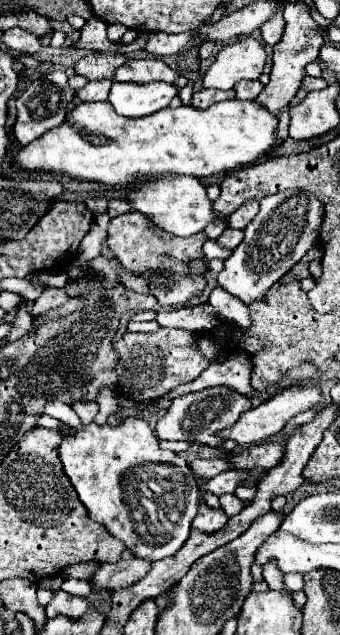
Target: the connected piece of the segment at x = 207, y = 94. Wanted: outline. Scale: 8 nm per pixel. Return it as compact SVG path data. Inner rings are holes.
M202 89L202 91L198 91L198 93L192 95L190 105L200 107L200 109L206 109L206 107L210 107L212 103L218 103L218 101L222 101L222 99L234 99L234 97L236 97L236 91L234 91L234 89L228 89L228 91Z

